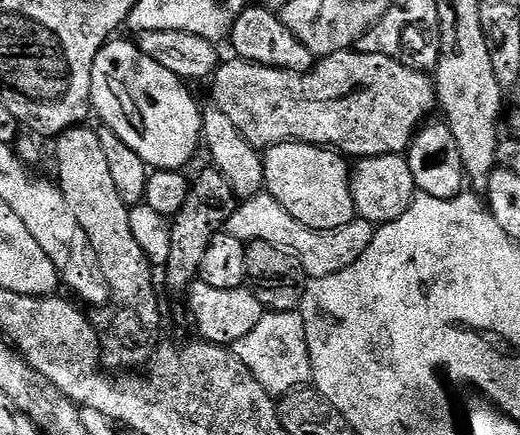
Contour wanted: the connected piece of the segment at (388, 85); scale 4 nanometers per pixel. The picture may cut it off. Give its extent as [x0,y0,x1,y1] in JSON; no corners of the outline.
[209,48,437,160]

